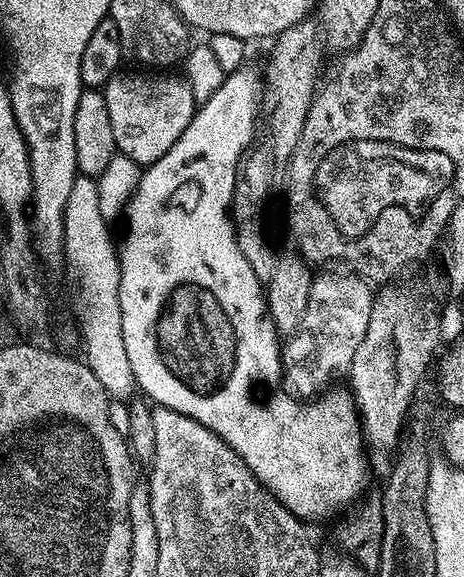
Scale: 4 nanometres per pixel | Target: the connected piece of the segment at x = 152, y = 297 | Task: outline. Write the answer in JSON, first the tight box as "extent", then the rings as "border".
{"extent":[118,66,368,522],"border":[[[241,66],[235,72],[229,73],[226,79],[222,81],[220,90],[216,90],[216,94],[212,94],[212,98],[201,101],[197,105],[192,122],[188,122],[188,126],[184,130],[184,134],[180,134],[180,138],[176,138],[176,142],[172,146],[172,150],[168,150],[168,154],[164,154],[154,164],[145,165],[144,171],[141,173],[138,185],[135,192],[131,195],[130,201],[125,206],[124,221],[126,220],[126,237],[120,240],[120,251],[118,253],[118,261],[120,262],[120,310],[122,311],[122,325],[124,326],[124,350],[128,350],[128,362],[132,362],[132,374],[134,375],[134,383],[139,389],[142,388],[155,401],[155,405],[167,408],[168,410],[176,410],[180,414],[184,414],[188,418],[192,418],[196,422],[200,422],[200,426],[204,426],[208,430],[212,430],[218,435],[221,440],[228,442],[228,446],[232,446],[232,450],[236,450],[236,454],[240,454],[240,458],[248,466],[248,470],[252,470],[252,474],[260,481],[267,490],[272,493],[284,507],[297,516],[303,522],[311,522],[310,520],[326,520],[329,516],[337,514],[341,508],[349,509],[363,495],[362,487],[366,484],[366,468],[368,469],[368,456],[365,451],[362,452],[346,452],[346,404],[348,408],[348,396],[345,391],[336,392],[327,400],[323,398],[315,399],[313,402],[303,402],[301,399],[295,398],[282,387],[282,377],[280,375],[280,337],[274,323],[270,317],[270,311],[266,309],[266,297],[264,295],[264,284],[256,278],[256,274],[252,274],[252,266],[248,266],[248,261],[244,259],[244,254],[240,254],[240,246],[234,237],[234,222],[232,219],[232,205],[234,203],[234,188],[238,184],[238,166],[242,163],[242,157],[246,155],[251,144],[256,139],[256,125],[260,120],[260,105],[264,100],[264,76],[261,71],[248,69],[248,66]]]}

